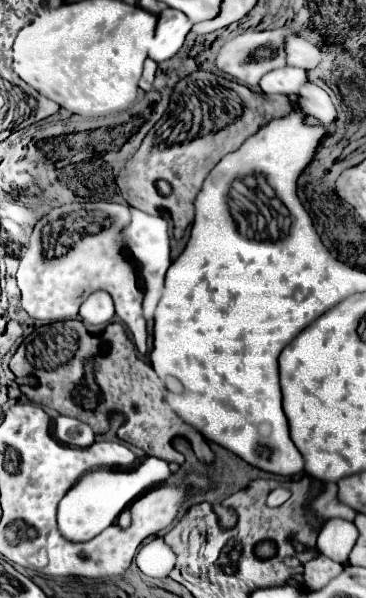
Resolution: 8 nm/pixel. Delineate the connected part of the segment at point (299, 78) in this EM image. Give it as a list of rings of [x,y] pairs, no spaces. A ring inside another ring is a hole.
[[[282,67],[266,73],[260,79],[260,89],[266,95],[286,95],[294,97],[300,85],[306,81],[306,71],[298,67]]]

